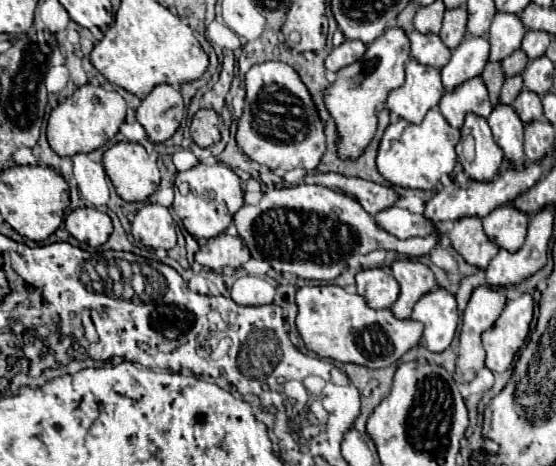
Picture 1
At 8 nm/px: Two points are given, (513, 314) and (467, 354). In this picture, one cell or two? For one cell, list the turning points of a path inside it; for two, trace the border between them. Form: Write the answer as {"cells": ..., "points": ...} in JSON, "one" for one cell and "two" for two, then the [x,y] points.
{"cells":"two","points":[[485,366],[485,349],[481,336],[484,334],[484,331],[494,326],[496,319],[504,310],[510,296]]}

